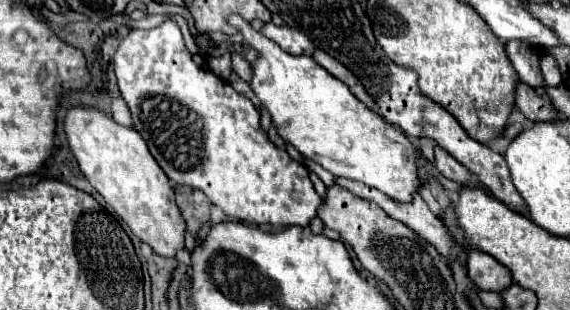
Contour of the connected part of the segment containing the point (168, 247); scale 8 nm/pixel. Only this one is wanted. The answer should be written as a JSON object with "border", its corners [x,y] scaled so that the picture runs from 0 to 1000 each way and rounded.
{"border":[[[126,339],[112,377],[112,423],[126,500],[158,597],[200,668],[232,752],[277,823],[305,829],[323,797],[323,706],[305,655],[298,577],[277,539],[260,468],[232,410],[207,403],[193,371],[158,339]]]}

